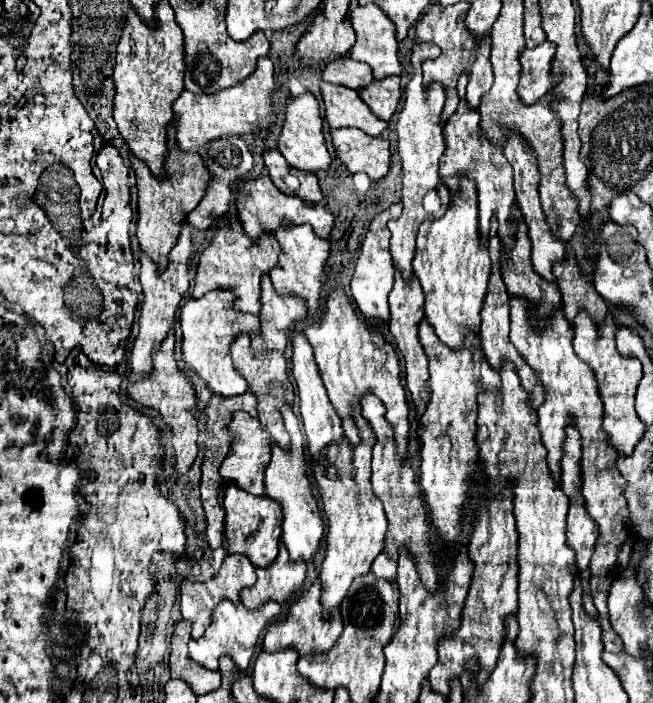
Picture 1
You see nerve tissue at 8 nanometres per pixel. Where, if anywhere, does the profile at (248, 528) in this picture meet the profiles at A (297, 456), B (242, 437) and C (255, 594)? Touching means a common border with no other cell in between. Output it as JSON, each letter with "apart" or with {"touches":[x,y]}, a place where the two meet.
{"A":{"touches":[281,514]},"B":{"touches":[245,490]},"C":{"touches":[273,561]}}

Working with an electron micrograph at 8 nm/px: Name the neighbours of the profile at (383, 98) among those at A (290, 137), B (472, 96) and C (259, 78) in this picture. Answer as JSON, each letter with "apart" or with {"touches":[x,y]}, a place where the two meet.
{"A":"apart","B":"apart","C":"apart"}

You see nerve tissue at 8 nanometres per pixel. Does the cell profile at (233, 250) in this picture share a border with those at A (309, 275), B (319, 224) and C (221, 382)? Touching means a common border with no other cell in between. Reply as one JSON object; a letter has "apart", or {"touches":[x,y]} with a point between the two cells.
{"A":{"touches":[279,253]},"B":{"touches":[249,235]},"C":{"touches":[232,302]}}

